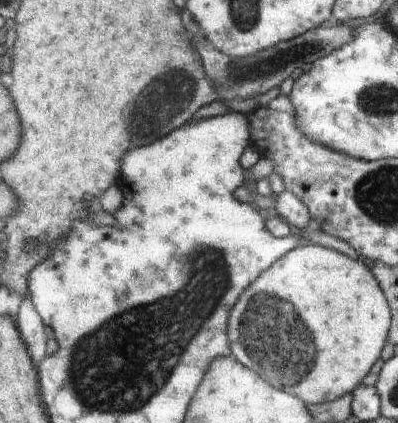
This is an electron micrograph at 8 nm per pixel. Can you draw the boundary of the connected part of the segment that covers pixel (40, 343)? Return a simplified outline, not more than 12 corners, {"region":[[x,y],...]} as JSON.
{"region":[[22,297],[16,314],[29,355],[39,364],[48,339],[33,301]]}

